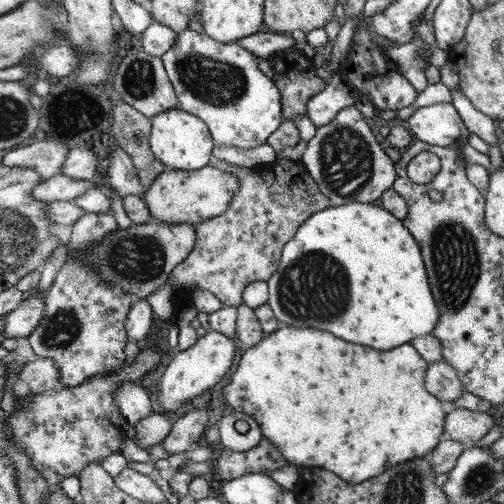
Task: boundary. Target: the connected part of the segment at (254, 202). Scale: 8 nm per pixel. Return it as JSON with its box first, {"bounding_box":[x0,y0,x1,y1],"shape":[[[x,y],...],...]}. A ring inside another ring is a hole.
{"bounding_box":[167,157,331,319],"shape":[[[213,157],[210,165],[238,177],[239,190],[222,215],[194,225],[194,250],[167,280],[176,295],[173,319],[178,316],[180,304],[193,304],[193,295],[197,291],[212,292],[223,307],[237,308],[244,304],[243,293],[249,286],[271,280],[278,271],[284,246],[294,238],[304,221],[316,212],[331,207],[330,200],[324,196],[301,161],[294,162],[290,168],[280,166],[275,160],[271,164],[246,169]]]}

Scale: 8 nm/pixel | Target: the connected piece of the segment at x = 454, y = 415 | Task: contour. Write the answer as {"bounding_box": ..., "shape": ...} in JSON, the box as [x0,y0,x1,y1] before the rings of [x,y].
{"bounding_box":[443,408,493,447],"shape":[[[448,408],[443,423],[443,432],[452,441],[468,447],[473,446],[493,426],[493,419],[485,412]]]}

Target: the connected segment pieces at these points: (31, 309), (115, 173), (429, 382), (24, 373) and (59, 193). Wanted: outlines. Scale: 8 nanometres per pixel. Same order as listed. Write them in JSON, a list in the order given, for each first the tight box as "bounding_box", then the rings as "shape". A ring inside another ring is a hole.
[{"bounding_box":[2,295,46,339],"shape":[[[43,295],[37,298],[27,296],[14,311],[2,317],[2,335],[6,339],[27,338],[42,322],[44,310],[46,301],[43,300]]]},{"bounding_box":[108,147,144,197],"shape":[[[120,147],[111,148],[109,158],[112,165],[108,169],[108,182],[112,189],[121,197],[129,195],[144,196],[144,190],[137,178],[132,158]]]},{"bounding_box":[424,361,464,407],"shape":[[[445,361],[429,364],[424,385],[428,393],[448,407],[451,407],[453,402],[461,396],[461,392],[464,392],[456,370]]]},{"bounding_box":[20,358,60,395],"shape":[[[50,358],[39,359],[22,366],[20,370],[20,380],[30,387],[32,395],[48,392],[52,388],[60,388],[60,372],[58,365]]]},{"bounding_box":[31,175,97,203],"shape":[[[61,175],[41,181],[31,193],[36,201],[50,203],[51,201],[72,201],[88,189],[97,187],[90,181],[73,180],[71,177]]]}]

